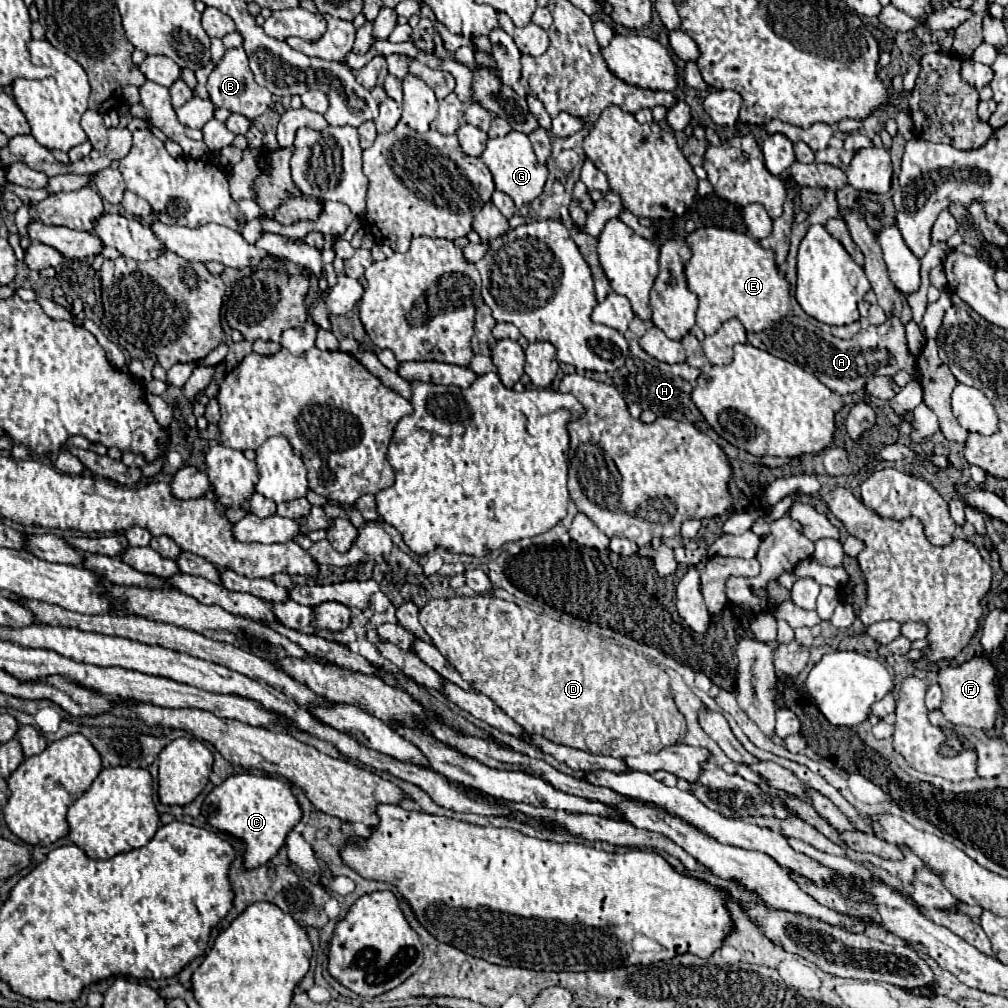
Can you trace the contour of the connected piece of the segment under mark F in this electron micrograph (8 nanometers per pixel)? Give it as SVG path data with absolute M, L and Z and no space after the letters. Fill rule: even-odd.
M972 657L962 665L942 669L938 673L938 685L942 687L942 693L944 693L940 711L944 713L948 723L984 729L986 733L994 729L998 711L1000 711L1000 699L998 699L998 687L996 687L996 669L988 657Z

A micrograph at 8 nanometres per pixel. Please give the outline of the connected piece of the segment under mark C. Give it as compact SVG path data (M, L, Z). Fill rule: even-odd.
M250 771L230 775L226 781L216 785L202 803L202 815L218 831L230 833L246 843L244 867L256 869L266 865L284 847L288 833L296 827L302 817L302 809L292 793L292 787L270 775L256 775Z

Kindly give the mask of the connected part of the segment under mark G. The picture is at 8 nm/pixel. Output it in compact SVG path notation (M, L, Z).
M510 131L504 137L488 139L486 149L480 155L480 159L488 165L492 177L494 177L496 189L510 195L514 199L516 207L522 207L524 203L534 201L542 193L544 183L548 179L548 167L538 163L538 157L536 157L536 153L532 149L532 143L530 143L528 135L518 133L518 131Z

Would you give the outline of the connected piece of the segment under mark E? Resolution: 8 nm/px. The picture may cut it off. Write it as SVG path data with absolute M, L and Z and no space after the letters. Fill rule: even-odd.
M702 227L692 231L686 241L692 245L692 257L686 263L686 281L688 289L698 295L698 315L696 323L706 333L712 335L720 329L720 325L732 317L740 319L746 331L762 331L774 321L786 317L792 309L790 305L790 283L784 275L780 275L774 251L760 247L758 241L752 241L748 235L732 231L732 229L718 229L718 227Z

